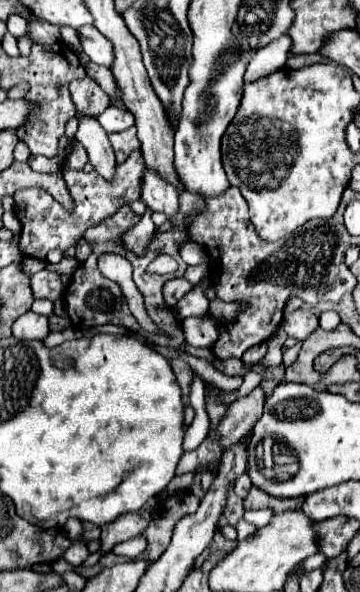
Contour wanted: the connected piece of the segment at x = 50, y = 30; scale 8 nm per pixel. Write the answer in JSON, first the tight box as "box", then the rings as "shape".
{"box":[18,18,60,56],"shape":[[[40,18],[28,20],[28,32],[18,38],[18,48],[22,56],[30,54],[30,46],[34,44],[52,44],[60,40],[60,28],[54,24],[48,24]]]}

